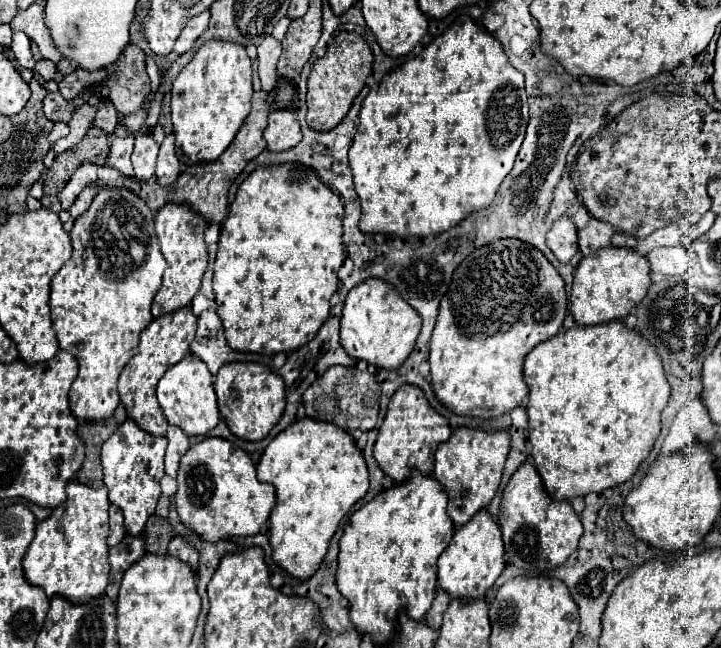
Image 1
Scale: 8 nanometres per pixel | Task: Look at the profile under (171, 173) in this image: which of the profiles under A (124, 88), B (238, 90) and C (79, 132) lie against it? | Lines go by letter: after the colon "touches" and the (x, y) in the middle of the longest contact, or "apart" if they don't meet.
A: apart
B: touches (175, 148)
C: apart

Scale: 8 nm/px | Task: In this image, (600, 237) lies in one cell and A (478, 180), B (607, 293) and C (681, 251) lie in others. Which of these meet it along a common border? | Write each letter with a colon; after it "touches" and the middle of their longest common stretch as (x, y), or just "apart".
A: apart
B: touches (597, 250)
C: apart

